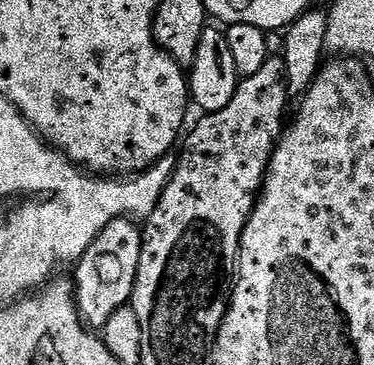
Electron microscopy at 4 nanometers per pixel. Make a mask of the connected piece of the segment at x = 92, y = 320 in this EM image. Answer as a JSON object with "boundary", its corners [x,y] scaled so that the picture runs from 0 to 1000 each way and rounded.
{"boundary":[[[348,597],[305,600],[270,627],[254,658],[209,701],[195,773],[211,860],[243,901],[273,901],[302,858],[350,827],[350,805],[366,770],[366,726],[377,715],[382,636],[369,608]]]}

